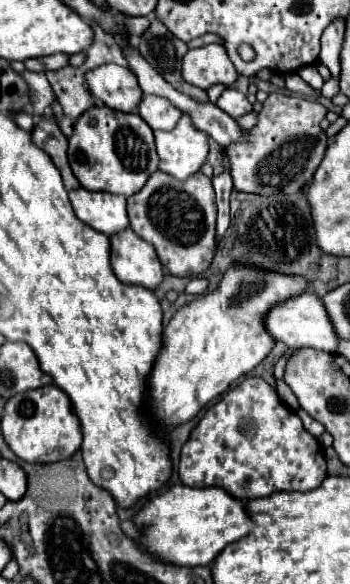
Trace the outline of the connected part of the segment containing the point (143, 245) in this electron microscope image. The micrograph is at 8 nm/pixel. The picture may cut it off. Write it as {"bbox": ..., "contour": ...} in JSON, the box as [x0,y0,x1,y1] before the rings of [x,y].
{"bbox":[110,229,162,289],"contour":[[[124,229],[110,237],[110,263],[114,275],[122,283],[142,285],[154,289],[162,277],[162,265],[156,257],[156,251],[150,243],[134,235],[132,229]]]}

